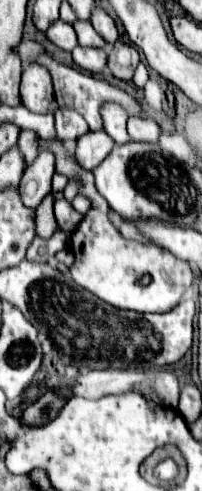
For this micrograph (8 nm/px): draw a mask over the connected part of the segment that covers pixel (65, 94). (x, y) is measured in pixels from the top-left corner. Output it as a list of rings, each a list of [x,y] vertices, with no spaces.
[[[44,55],[44,57],[38,57],[38,63],[46,65],[50,75],[52,75],[52,81],[54,81],[54,93],[56,93],[56,101],[60,107],[68,107],[68,109],[76,109],[84,119],[86,123],[90,125],[90,131],[98,131],[102,129],[102,117],[100,117],[100,107],[106,103],[106,101],[114,101],[114,103],[120,103],[126,107],[128,115],[140,115],[140,117],[146,117],[146,113],[140,109],[140,105],[130,97],[126,95],[122,89],[114,87],[114,85],[108,85],[100,79],[94,79],[94,77],[88,77],[84,73],[80,73],[78,69],[72,69],[72,67],[66,67],[66,65],[60,65],[56,63],[52,57]]]

